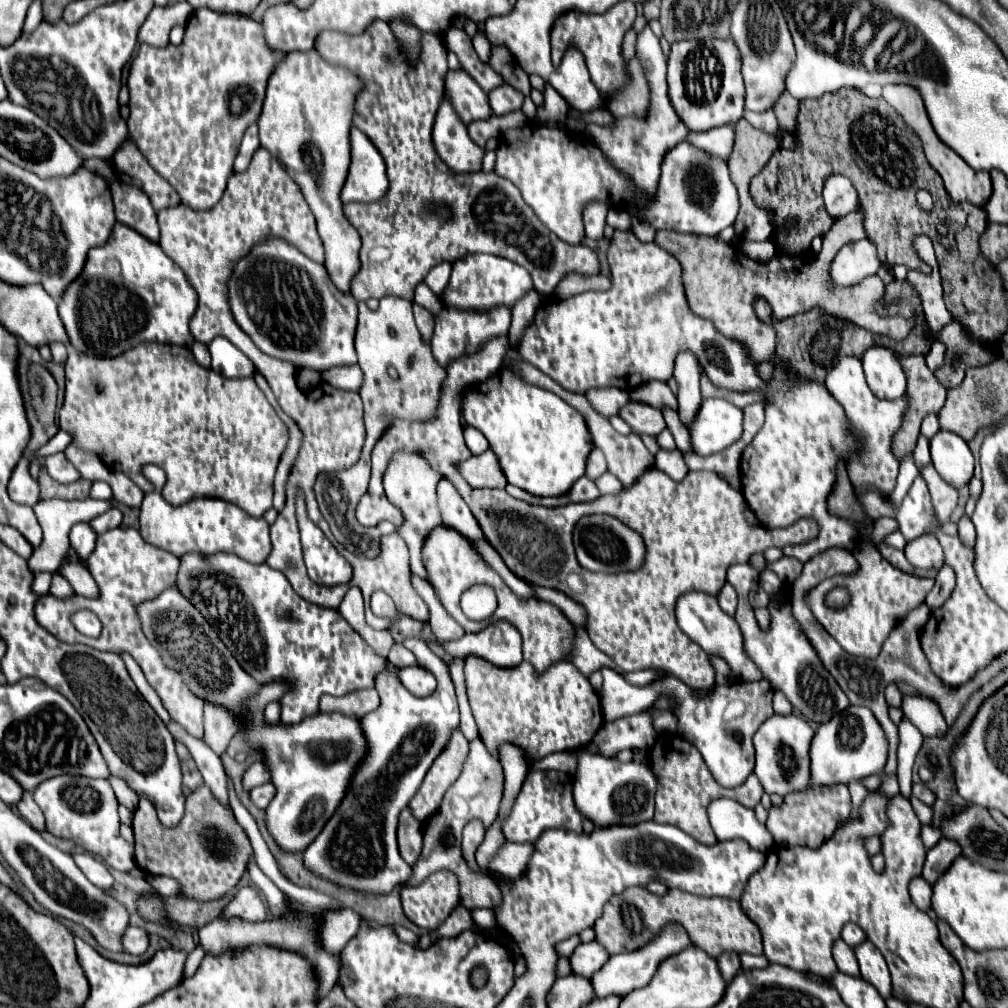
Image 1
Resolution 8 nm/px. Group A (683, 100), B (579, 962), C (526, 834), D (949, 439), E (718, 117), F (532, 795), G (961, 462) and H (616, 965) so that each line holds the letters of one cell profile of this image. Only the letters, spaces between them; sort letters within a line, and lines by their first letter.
A E
B
C F
D G
H

